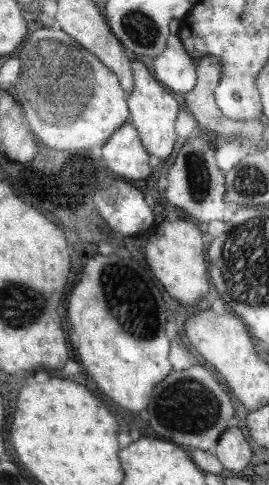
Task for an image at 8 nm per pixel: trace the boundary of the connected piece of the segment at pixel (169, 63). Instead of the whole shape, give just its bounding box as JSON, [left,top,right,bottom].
[154,34,199,92]

